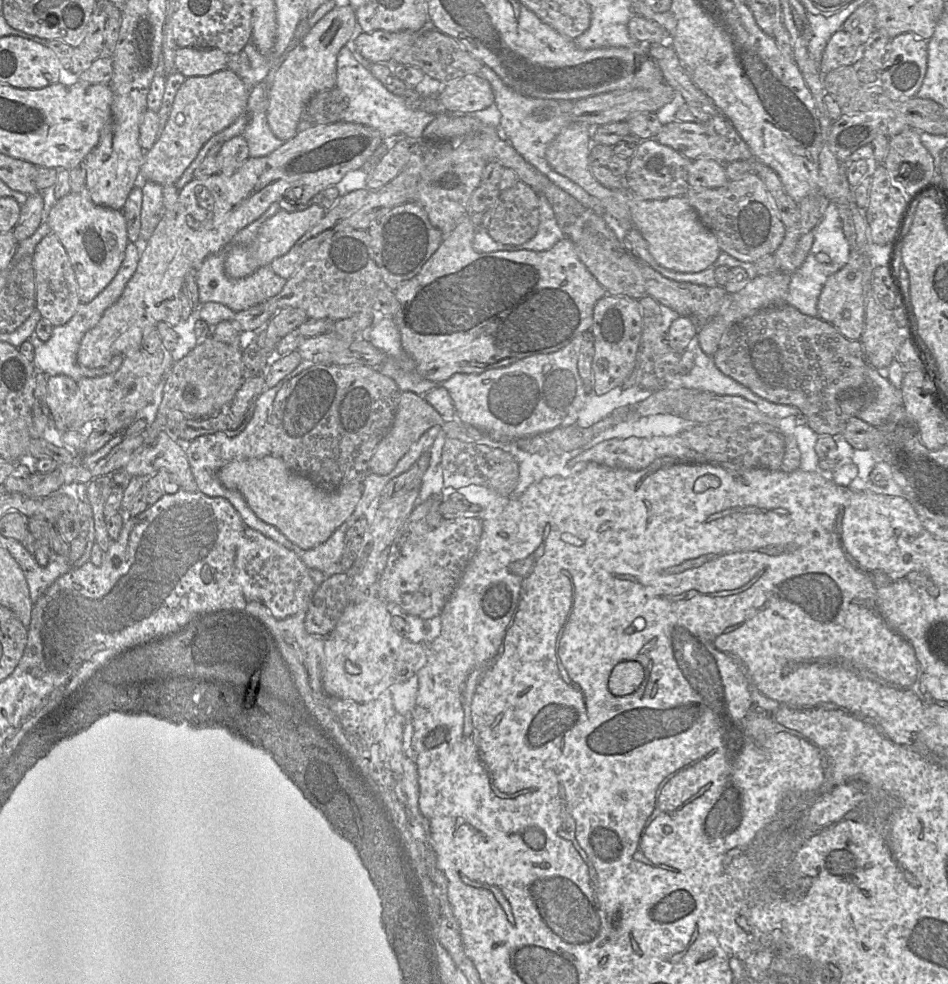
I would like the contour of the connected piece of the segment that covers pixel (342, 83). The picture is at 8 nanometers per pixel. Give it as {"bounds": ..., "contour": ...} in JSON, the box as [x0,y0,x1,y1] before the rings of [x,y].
{"bounds":[337,40,436,140],"contour":[[[350,40],[344,45],[337,56],[337,87],[347,98],[347,108],[341,121],[358,123],[377,130],[383,140],[387,138],[413,138],[420,140],[426,126],[436,115],[421,109],[407,107],[403,97],[391,93],[375,78],[370,71],[362,66],[354,57],[354,45]]]}

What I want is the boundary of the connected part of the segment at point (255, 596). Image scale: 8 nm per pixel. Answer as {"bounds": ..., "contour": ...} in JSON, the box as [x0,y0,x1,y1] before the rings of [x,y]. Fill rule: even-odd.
{"bounds":[235,526,316,619],"contour":[[[248,526],[245,527],[236,550],[235,567],[237,583],[241,586],[246,601],[261,602],[278,619],[307,609],[316,591],[311,569],[292,550]]]}

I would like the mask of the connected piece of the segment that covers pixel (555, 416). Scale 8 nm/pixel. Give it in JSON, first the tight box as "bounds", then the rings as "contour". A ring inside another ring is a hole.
{"bounds":[442,336,587,441],"contour":[[[578,336],[553,353],[528,356],[508,366],[480,374],[456,373],[442,387],[447,389],[452,398],[456,418],[489,434],[496,441],[515,441],[559,427],[571,426],[576,424],[587,395],[577,365],[579,352],[576,350],[581,344],[582,337]]]}

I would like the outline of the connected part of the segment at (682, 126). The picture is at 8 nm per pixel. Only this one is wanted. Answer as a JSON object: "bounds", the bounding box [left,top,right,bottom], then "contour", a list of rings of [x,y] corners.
{"bounds":[654,114,754,165],"contour":[[[712,114],[707,121],[702,123],[674,120],[664,124],[654,139],[660,144],[671,147],[691,161],[710,158],[726,165],[734,161],[751,161],[754,159],[748,145],[723,114]]]}

